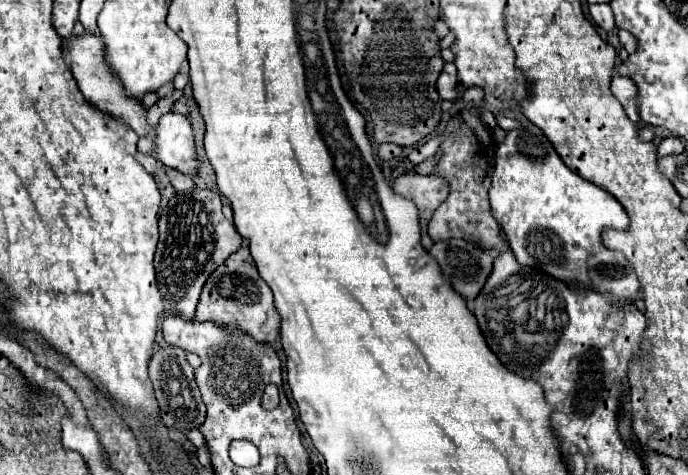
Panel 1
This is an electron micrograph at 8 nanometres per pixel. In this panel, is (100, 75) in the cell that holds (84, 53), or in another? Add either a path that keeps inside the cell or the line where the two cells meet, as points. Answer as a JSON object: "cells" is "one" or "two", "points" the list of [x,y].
{"cells":"one","points":[[94,64]]}

